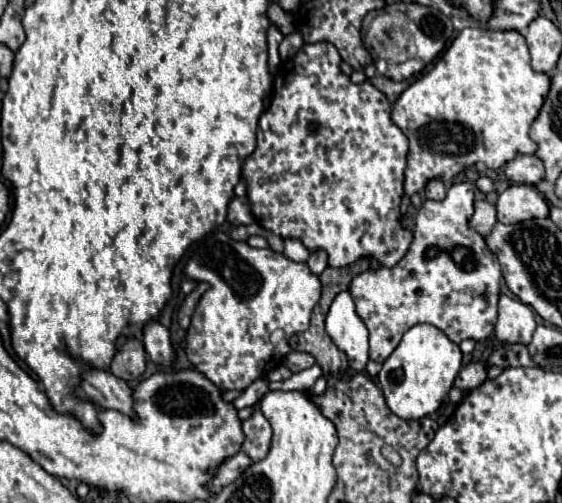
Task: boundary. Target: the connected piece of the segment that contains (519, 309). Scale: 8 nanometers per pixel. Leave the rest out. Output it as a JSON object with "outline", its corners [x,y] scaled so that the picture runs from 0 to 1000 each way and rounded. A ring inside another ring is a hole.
{"outline":[[[890,586],[886,638],[879,650],[883,670],[893,682],[932,682],[932,686],[940,686],[950,654],[954,654],[950,618],[915,590]]]}

